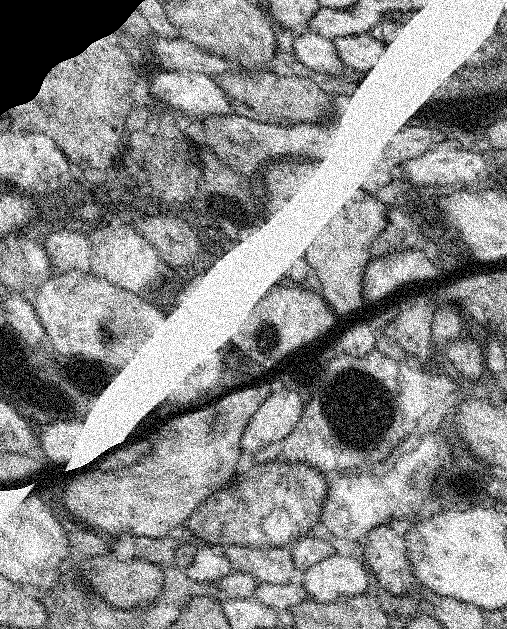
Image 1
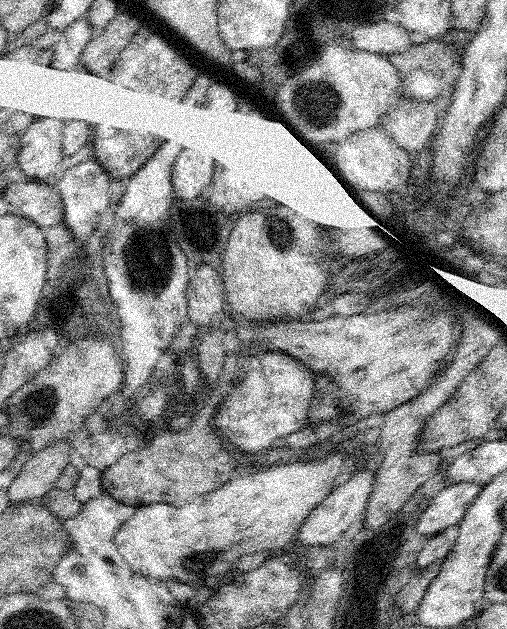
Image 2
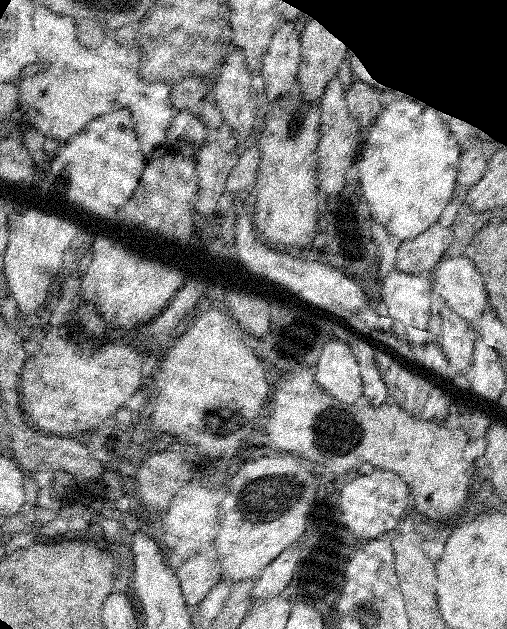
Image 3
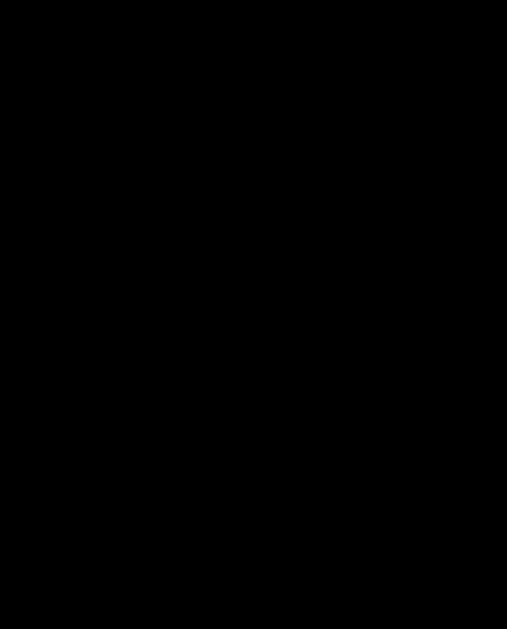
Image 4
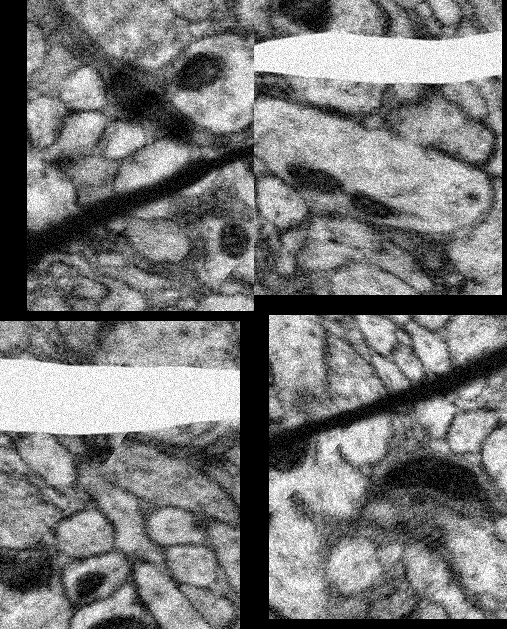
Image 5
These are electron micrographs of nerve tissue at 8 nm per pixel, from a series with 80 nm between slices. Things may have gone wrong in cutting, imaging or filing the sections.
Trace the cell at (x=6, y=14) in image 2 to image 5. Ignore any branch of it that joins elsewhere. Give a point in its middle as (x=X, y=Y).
(x=478, y=343)

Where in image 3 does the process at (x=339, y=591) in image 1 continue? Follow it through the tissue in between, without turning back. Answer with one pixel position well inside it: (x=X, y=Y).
(x=460, y=283)

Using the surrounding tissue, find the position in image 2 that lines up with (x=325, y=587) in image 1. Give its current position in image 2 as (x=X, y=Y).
(x=35, y=139)

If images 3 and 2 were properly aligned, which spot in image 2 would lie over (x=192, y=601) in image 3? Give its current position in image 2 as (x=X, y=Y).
(x=433, y=111)

